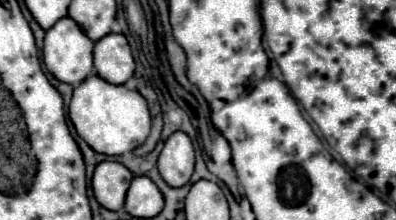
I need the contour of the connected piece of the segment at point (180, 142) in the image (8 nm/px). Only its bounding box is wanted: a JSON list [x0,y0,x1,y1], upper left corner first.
[158,133,194,187]

